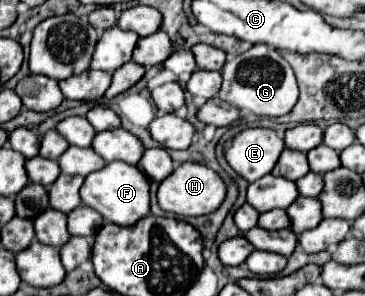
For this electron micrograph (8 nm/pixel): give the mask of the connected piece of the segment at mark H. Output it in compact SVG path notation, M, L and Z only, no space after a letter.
M181 163L179 167L173 169L171 177L159 183L159 189L157 189L159 207L179 217L191 217L191 215L197 217L197 215L213 213L223 203L223 199L225 199L225 185L221 177L213 169L201 163Z

